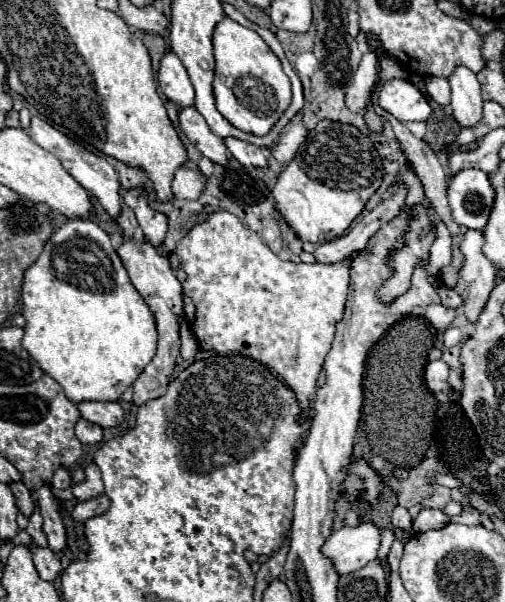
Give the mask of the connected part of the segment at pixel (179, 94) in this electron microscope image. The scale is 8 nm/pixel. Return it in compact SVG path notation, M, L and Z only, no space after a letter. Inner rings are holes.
M168 51L162 57L160 71L158 71L158 85L160 85L162 93L170 101L174 101L180 109L194 105L194 87L188 79L188 73L186 73L182 61L172 51Z

